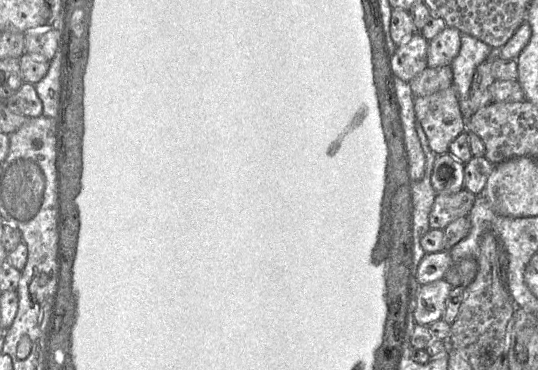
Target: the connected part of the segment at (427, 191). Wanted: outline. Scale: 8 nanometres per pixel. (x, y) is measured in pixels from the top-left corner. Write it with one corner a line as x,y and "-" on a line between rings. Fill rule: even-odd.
416,119
416,131
418,137
421,142
421,146
423,152
426,157
426,165
425,165
425,174
423,178
413,183
413,205
414,205
414,264
413,264
413,271
412,271
412,293
414,293
413,283
415,279
418,278
418,270
422,259
424,258
426,252
423,250
421,246
421,240
426,235
426,233
430,230
429,224
429,214
431,212
432,206
435,201
435,197
437,193
435,192
432,184
431,184
431,175
434,167
434,162
437,155
431,150
425,132
423,131
421,125

